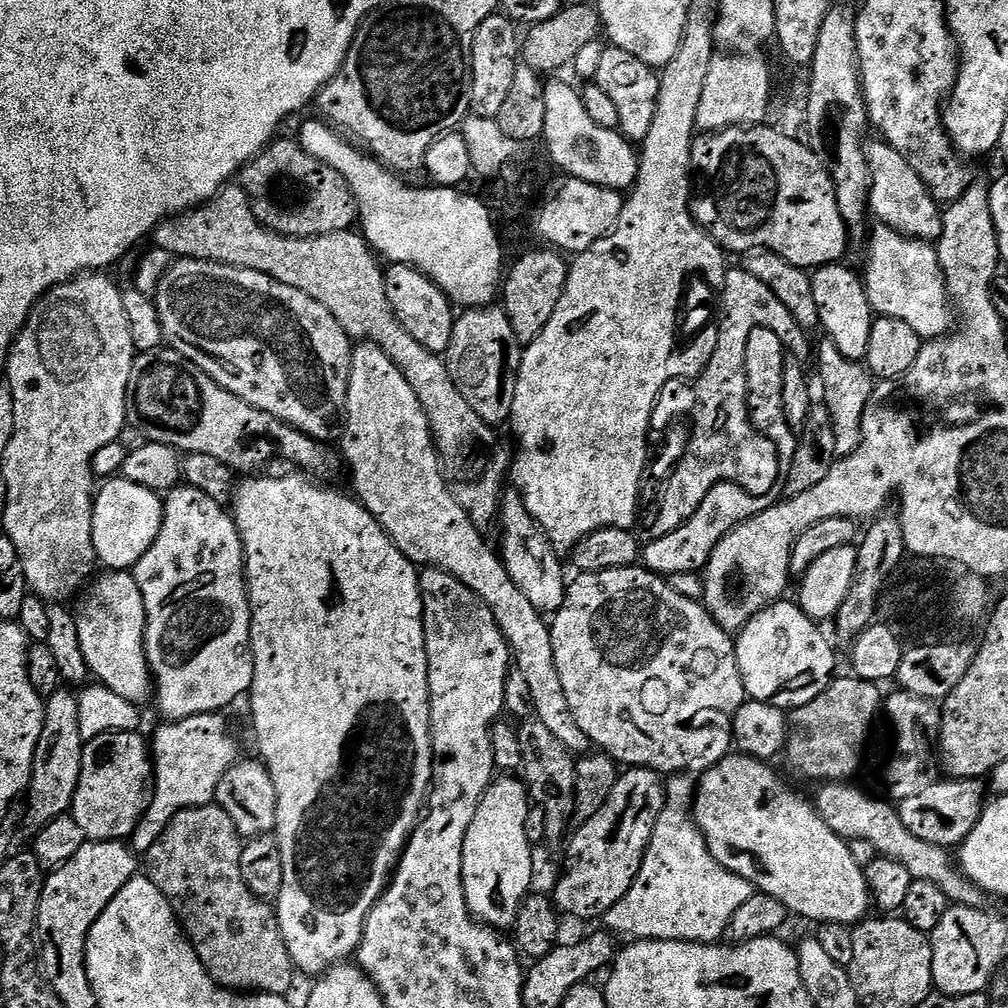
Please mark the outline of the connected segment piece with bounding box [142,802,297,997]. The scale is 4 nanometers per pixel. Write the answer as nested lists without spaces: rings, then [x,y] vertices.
[[[213,802],[211,804],[203,804],[197,808],[182,808],[179,814],[165,826],[164,832],[156,839],[154,846],[150,846],[150,850],[143,853],[142,868],[148,880],[154,882],[154,886],[158,886],[158,890],[162,890],[162,894],[170,902],[176,919],[180,921],[180,927],[184,929],[185,936],[188,937],[188,940],[194,946],[202,966],[214,977],[217,984],[222,985],[223,988],[233,989],[241,994],[265,992],[271,996],[285,997],[290,987],[290,980],[294,978],[297,971],[292,963],[290,954],[286,950],[286,942],[282,938],[282,930],[276,917],[275,907],[267,900],[257,898],[250,890],[250,886],[246,886],[246,882],[242,878],[240,859],[242,858],[243,849],[242,837],[240,831],[236,829],[236,823],[232,821],[230,814],[226,814],[226,810],[222,810],[219,804]]]

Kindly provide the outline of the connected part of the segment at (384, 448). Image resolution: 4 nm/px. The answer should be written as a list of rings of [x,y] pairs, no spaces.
[[[360,342],[353,347],[352,361],[350,362],[350,382],[348,383],[348,411],[342,433],[343,444],[344,460],[352,467],[352,484],[356,487],[356,492],[354,491],[355,499],[364,505],[365,510],[380,523],[385,534],[398,546],[398,550],[402,550],[402,554],[406,554],[406,558],[413,564],[441,568],[446,574],[458,578],[458,582],[462,582],[462,586],[474,590],[474,594],[478,594],[482,598],[482,602],[486,602],[486,606],[490,606],[490,614],[494,614],[496,624],[502,630],[505,642],[508,643],[508,650],[511,659],[514,661],[515,671],[521,672],[530,686],[530,695],[534,697],[532,710],[535,719],[540,720],[542,726],[546,726],[546,730],[550,730],[550,734],[554,734],[554,738],[558,738],[558,742],[562,742],[562,746],[566,746],[572,753],[587,753],[593,747],[593,742],[590,738],[586,738],[586,734],[582,734],[582,726],[578,726],[574,714],[570,714],[570,702],[566,702],[566,690],[562,690],[562,678],[558,678],[558,666],[554,666],[554,642],[552,641],[552,629],[549,621],[545,619],[541,612],[534,610],[534,606],[530,606],[530,601],[526,599],[526,594],[522,594],[522,590],[518,590],[518,586],[514,586],[514,578],[510,578],[497,549],[493,545],[491,548],[484,541],[485,533],[476,528],[472,519],[466,514],[466,510],[462,510],[462,506],[458,506],[458,502],[454,502],[454,494],[450,494],[444,476],[440,473],[440,457],[436,454],[436,443],[432,440],[432,431],[428,425],[426,414],[422,410],[422,402],[418,402],[418,394],[414,394],[414,386],[410,386],[410,382],[406,382],[402,370],[398,370],[398,366],[394,366],[392,359],[377,344]]]

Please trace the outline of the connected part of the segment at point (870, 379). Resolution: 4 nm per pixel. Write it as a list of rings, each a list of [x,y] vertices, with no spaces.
[[[826,338],[821,339],[820,353],[815,353],[814,361],[820,367],[820,392],[822,403],[832,419],[834,438],[836,439],[837,457],[843,458],[851,454],[860,444],[862,418],[866,406],[872,397],[874,377],[863,363],[842,358],[838,354],[838,346],[834,346]]]

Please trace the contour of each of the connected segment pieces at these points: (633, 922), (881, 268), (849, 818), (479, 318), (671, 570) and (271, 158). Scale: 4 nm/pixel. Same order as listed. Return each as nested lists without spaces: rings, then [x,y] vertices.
[[[688,774],[667,777],[664,808],[652,831],[638,878],[634,878],[630,890],[626,890],[620,901],[602,917],[603,923],[608,923],[605,924],[607,931],[617,937],[632,936],[628,938],[633,941],[689,940],[699,944],[715,944],[725,935],[735,911],[754,893],[752,883],[723,868],[710,854],[708,843],[704,841],[704,835],[696,827],[689,811],[696,795],[696,785],[697,781]]]
[[[876,226],[868,240],[868,261],[862,279],[877,317],[898,318],[898,322],[906,322],[925,341],[945,335],[953,327],[954,309],[948,299],[940,259],[931,243],[911,240],[892,228]]]
[[[824,782],[817,788],[820,789],[816,792],[816,800],[814,799],[815,810],[824,819],[826,826],[830,826],[830,830],[837,832],[841,838],[847,841],[862,839],[870,842],[877,854],[902,862],[902,866],[906,866],[906,870],[910,870],[913,880],[934,882],[934,886],[938,886],[938,890],[942,890],[942,894],[946,894],[946,898],[953,905],[965,904],[971,908],[978,908],[985,903],[985,893],[960,871],[954,863],[953,857],[952,860],[948,857],[951,856],[949,849],[939,848],[930,842],[922,842],[922,838],[914,838],[914,834],[910,834],[910,830],[906,830],[906,826],[902,826],[899,811],[887,799],[879,800],[878,797],[871,796],[870,793],[863,792],[860,788],[855,788],[852,782]]]
[[[489,306],[469,308],[455,317],[450,346],[443,358],[450,378],[454,378],[454,386],[458,386],[474,414],[478,414],[482,422],[501,426],[507,425],[512,418],[521,355],[522,345],[514,330],[510,330],[510,320],[506,318],[503,307]]]
[[[725,482],[715,484],[702,498],[702,506],[694,510],[694,518],[690,518],[678,530],[665,532],[663,536],[649,539],[649,544],[645,543],[642,548],[642,564],[649,572],[655,572],[662,577],[670,577],[674,574],[686,574],[687,572],[703,573],[708,565],[710,554],[714,552],[714,546],[730,534],[742,522],[754,518],[763,508],[767,508],[769,497],[755,496],[754,493],[743,484],[733,484]]]
[[[273,139],[267,148],[244,165],[239,173],[238,183],[248,195],[254,218],[263,228],[269,228],[280,236],[321,236],[347,232],[358,220],[355,196],[342,174],[312,158],[295,140]]]

